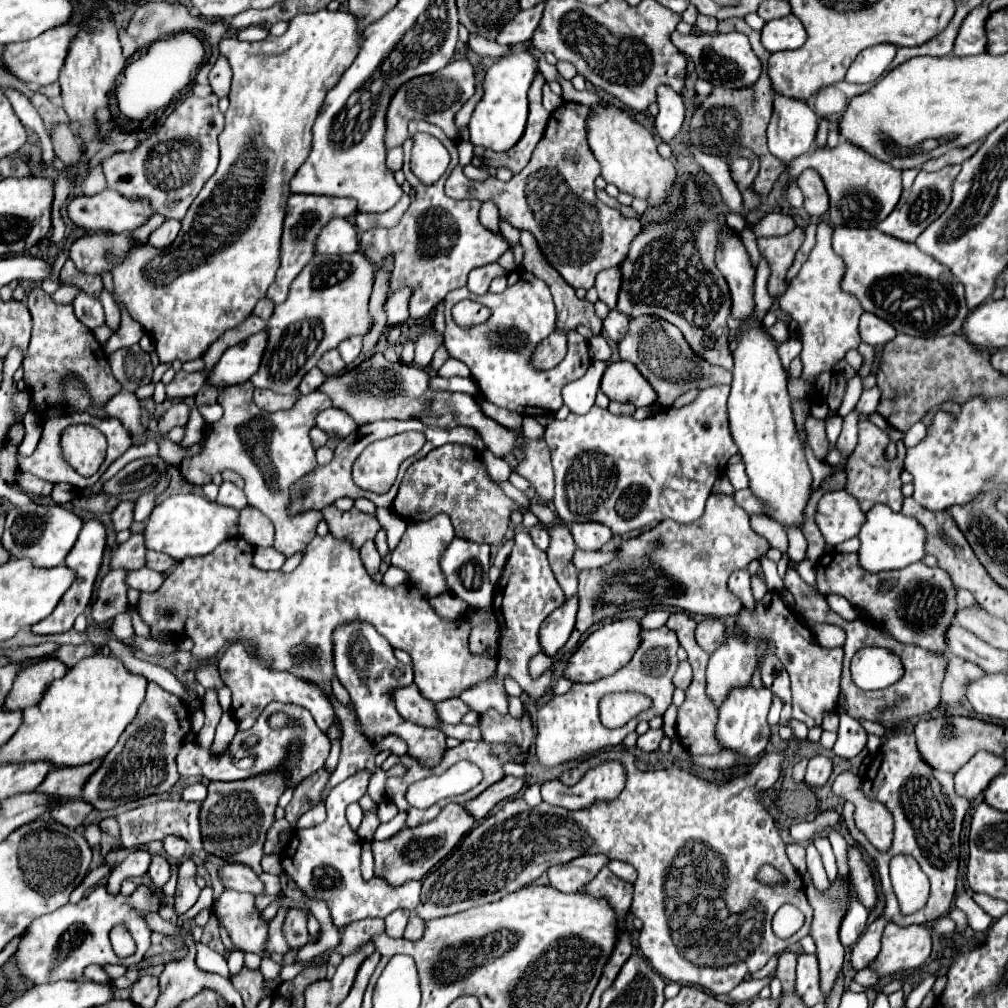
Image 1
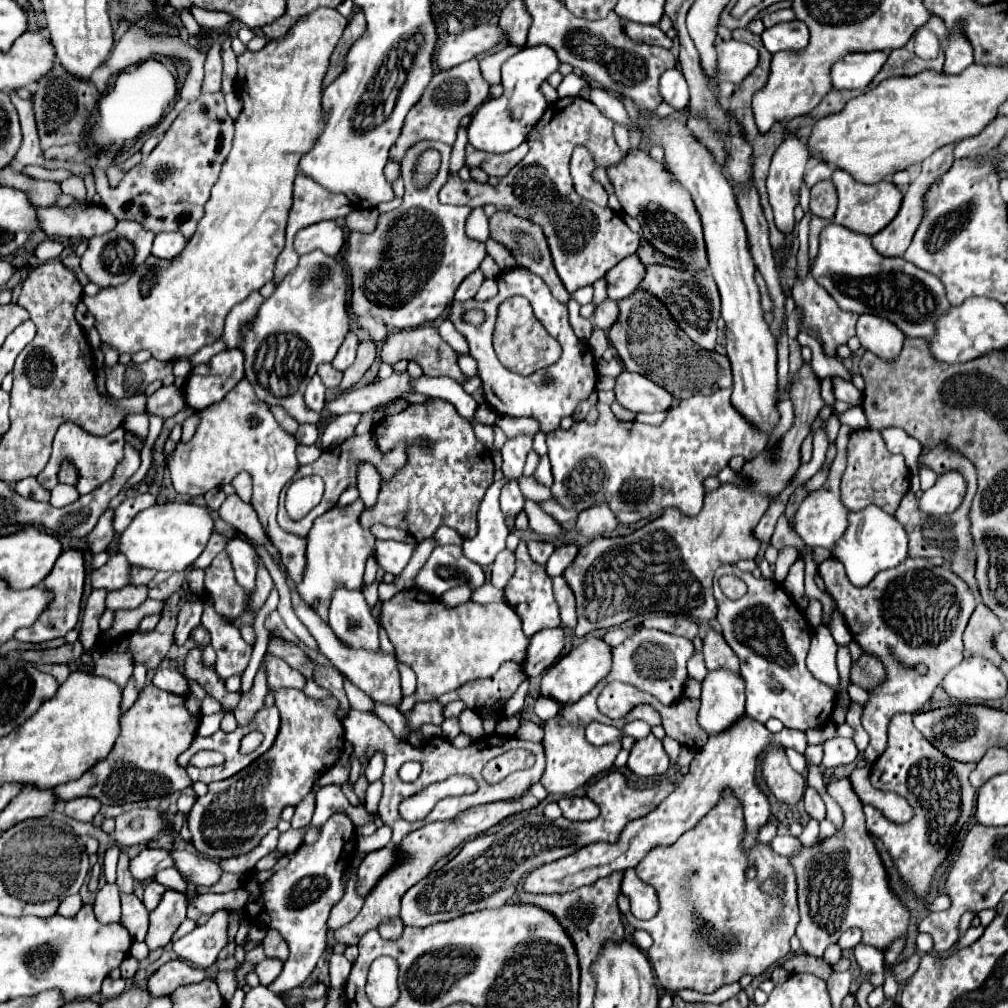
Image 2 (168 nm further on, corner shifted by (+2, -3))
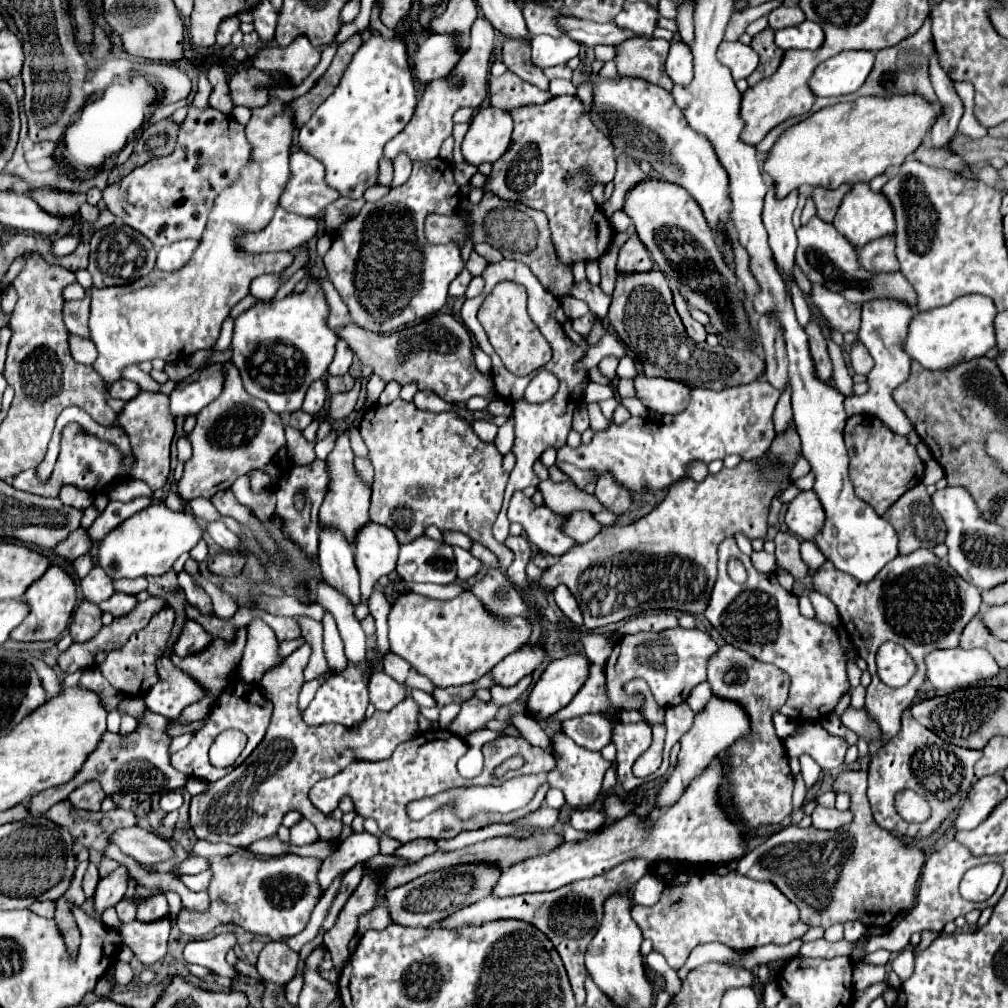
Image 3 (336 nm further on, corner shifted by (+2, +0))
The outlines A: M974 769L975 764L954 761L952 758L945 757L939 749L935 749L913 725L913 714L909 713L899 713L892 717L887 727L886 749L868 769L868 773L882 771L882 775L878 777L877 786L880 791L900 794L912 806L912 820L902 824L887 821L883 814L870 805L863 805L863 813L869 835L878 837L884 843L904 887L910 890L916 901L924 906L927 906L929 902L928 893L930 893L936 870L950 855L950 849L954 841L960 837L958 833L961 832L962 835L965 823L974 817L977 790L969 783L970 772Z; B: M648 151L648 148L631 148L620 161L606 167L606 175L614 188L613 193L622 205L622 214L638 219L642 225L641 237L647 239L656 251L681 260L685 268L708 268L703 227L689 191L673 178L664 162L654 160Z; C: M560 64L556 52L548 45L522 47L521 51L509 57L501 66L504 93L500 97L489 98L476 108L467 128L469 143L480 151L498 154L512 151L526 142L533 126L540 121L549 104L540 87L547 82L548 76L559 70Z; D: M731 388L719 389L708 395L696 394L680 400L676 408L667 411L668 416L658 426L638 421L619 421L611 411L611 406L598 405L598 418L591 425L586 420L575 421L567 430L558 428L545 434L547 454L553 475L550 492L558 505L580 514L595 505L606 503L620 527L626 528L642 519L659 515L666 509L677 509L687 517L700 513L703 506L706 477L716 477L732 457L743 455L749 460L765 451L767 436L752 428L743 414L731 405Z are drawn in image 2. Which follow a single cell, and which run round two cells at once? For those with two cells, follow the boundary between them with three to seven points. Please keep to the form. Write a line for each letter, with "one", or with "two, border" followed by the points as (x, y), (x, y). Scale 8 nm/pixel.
A: one
B: one
C: one
D: one

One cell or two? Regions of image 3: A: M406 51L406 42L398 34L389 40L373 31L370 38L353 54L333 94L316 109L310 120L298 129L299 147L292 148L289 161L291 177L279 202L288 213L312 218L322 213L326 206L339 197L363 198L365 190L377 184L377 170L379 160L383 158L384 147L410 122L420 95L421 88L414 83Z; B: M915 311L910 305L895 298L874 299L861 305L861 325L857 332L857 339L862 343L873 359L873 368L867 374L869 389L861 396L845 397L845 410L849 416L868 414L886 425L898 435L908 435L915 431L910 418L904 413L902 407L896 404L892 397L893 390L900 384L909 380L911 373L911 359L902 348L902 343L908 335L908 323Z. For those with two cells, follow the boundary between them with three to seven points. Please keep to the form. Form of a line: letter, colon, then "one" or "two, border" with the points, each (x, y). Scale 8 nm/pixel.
A: two, border (298, 148), (307, 150), (321, 162), (324, 167), (324, 181), (335, 189), (340, 196)
B: one

